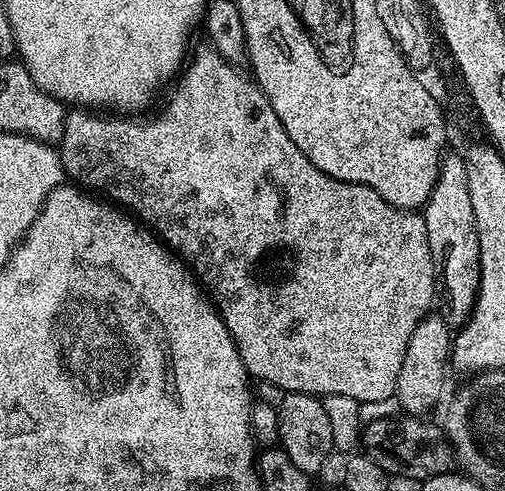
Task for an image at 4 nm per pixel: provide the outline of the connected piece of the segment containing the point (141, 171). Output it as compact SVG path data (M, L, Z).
M212 46L204 47L188 57L183 71L172 85L173 93L166 98L161 113L146 124L141 118L126 118L121 114L106 115L109 117L104 120L101 117L104 115L96 111L74 107L66 115L63 138L59 145L61 167L66 177L77 186L84 185L86 180L94 193L128 210L142 225L151 226L152 231L189 265L204 291L215 298L215 307L239 350L239 358L243 358L243 366L254 381L271 383L285 393L306 392L318 398L346 395L357 399L360 405L396 397L399 370L403 367L403 354L407 354L407 342L411 342L415 326L419 326L422 318L430 315L433 296L435 300L435 269L431 246L427 242L424 215L417 210L391 206L367 186L343 182L323 174L323 170L316 168L303 154L303 150L299 150L299 146L287 138L287 130L283 130L279 114L271 110L271 102L252 75L245 73L244 76L238 65L224 60Z

